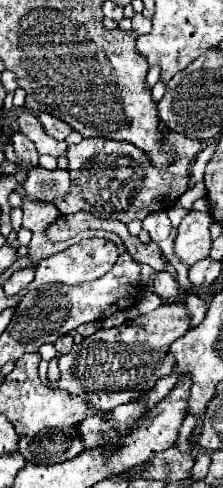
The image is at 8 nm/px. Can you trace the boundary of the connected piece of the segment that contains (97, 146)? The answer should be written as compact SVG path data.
M167 132L167 136L169 136L171 146L179 150L175 162L167 170L159 170L151 166L147 154L129 142L85 138L79 144L69 146L67 148L69 168L67 170L71 178L75 178L75 184L71 186L65 198L59 198L59 202L53 202L53 204L65 216L85 210L103 220L115 218L115 220L121 220L123 224L135 218L143 220L145 216L159 212L159 210L169 210L179 200L179 196L185 194L189 188L189 176L191 176L189 170L191 170L195 156L201 150L201 142L189 140L177 132Z

